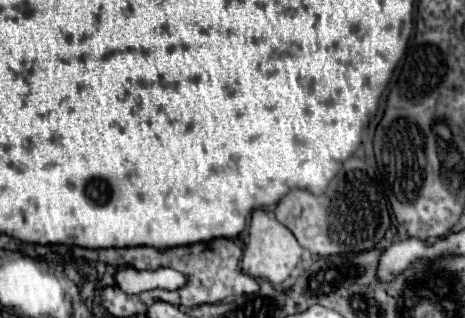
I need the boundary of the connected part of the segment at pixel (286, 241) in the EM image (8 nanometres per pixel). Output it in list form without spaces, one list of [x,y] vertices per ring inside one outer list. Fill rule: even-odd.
[[[255,210],[253,218],[251,218],[251,226],[249,226],[249,240],[243,252],[243,272],[257,278],[257,280],[269,280],[275,286],[281,286],[291,270],[299,264],[303,254],[303,248],[299,246],[299,242],[295,240],[295,236],[289,232],[289,228],[285,228],[271,212],[267,210]]]

